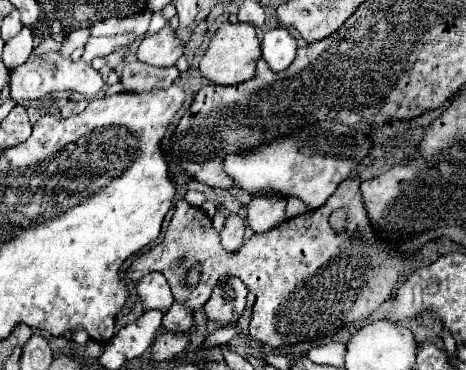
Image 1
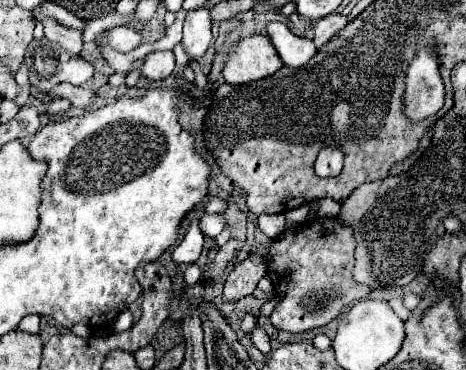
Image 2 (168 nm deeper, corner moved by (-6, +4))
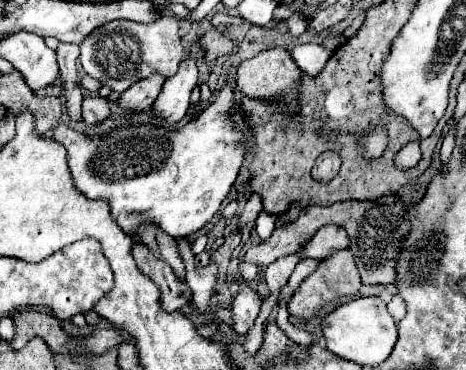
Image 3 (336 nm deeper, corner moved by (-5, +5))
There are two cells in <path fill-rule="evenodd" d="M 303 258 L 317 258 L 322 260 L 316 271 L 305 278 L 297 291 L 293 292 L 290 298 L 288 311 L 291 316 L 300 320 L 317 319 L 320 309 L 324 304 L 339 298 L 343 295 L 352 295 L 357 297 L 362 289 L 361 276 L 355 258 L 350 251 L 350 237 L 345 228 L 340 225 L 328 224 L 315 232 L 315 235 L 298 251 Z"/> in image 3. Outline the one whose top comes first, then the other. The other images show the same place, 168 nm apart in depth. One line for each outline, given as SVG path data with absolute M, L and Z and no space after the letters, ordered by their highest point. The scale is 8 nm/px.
M328 224L315 232L315 235L298 251L303 258L326 259L336 251L350 249L350 237L340 225Z
M350 249L336 251L333 255L322 259L316 271L305 278L297 291L293 292L293 297L290 298L288 304L288 311L291 316L303 321L317 319L324 304L347 294L357 297L361 289L361 276Z

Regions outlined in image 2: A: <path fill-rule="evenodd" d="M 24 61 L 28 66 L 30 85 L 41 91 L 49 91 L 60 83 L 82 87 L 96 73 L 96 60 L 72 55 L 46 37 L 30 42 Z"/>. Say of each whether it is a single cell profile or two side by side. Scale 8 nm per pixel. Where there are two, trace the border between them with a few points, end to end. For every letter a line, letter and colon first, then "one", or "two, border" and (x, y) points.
A: one

